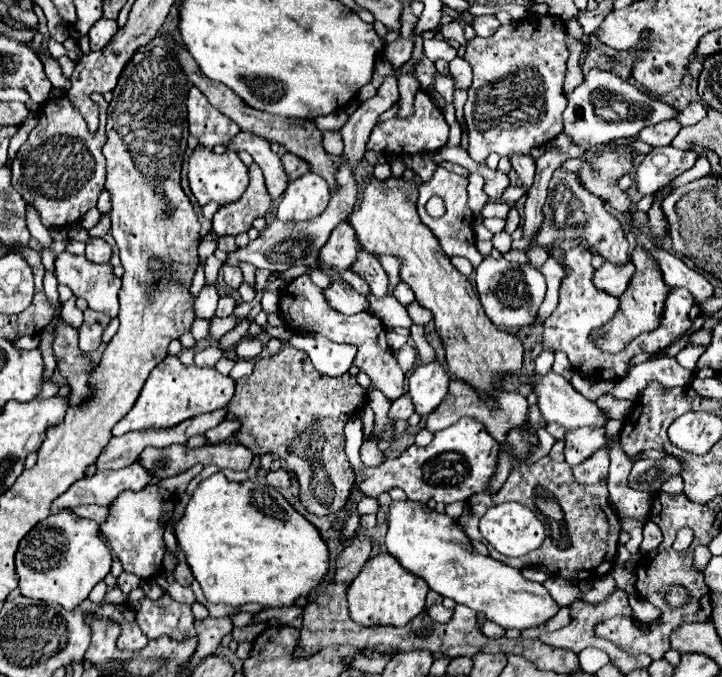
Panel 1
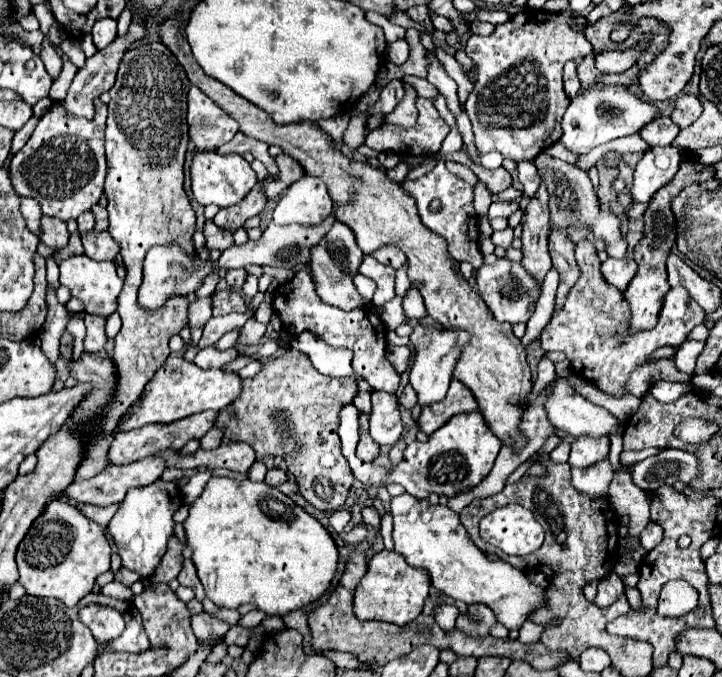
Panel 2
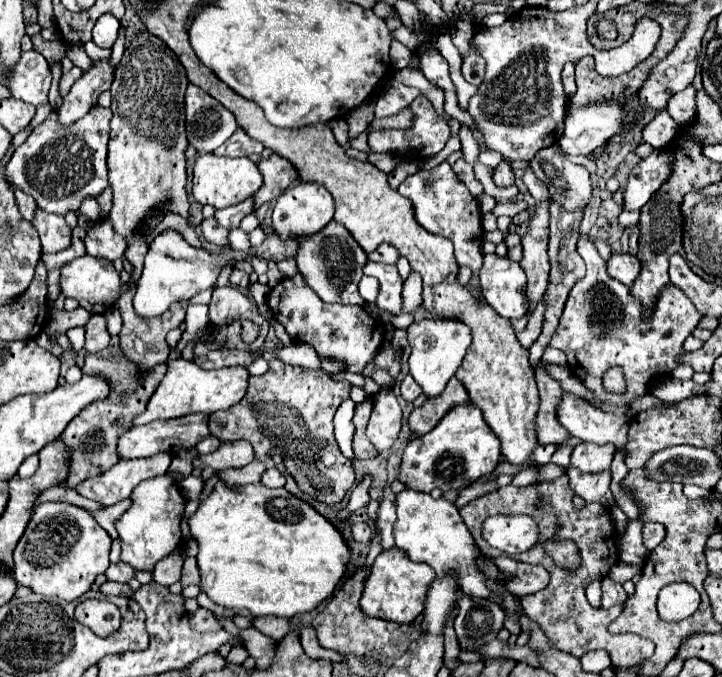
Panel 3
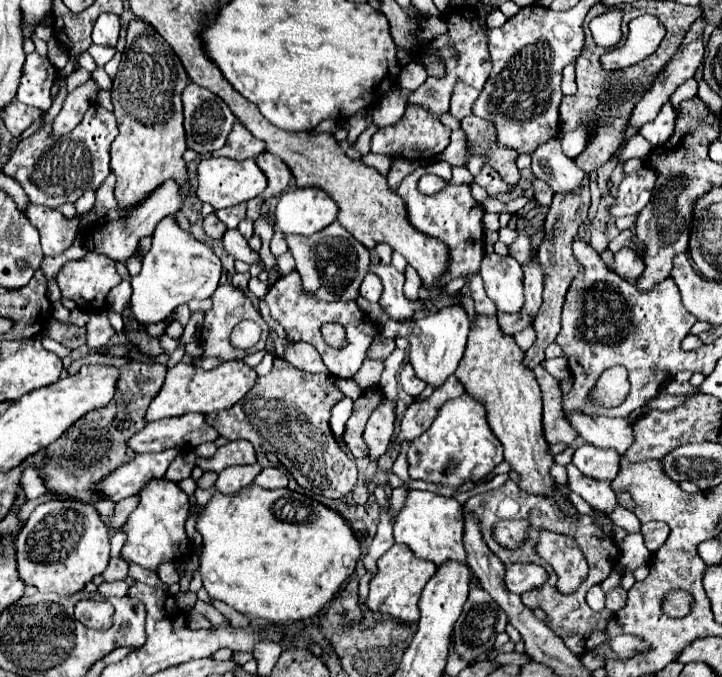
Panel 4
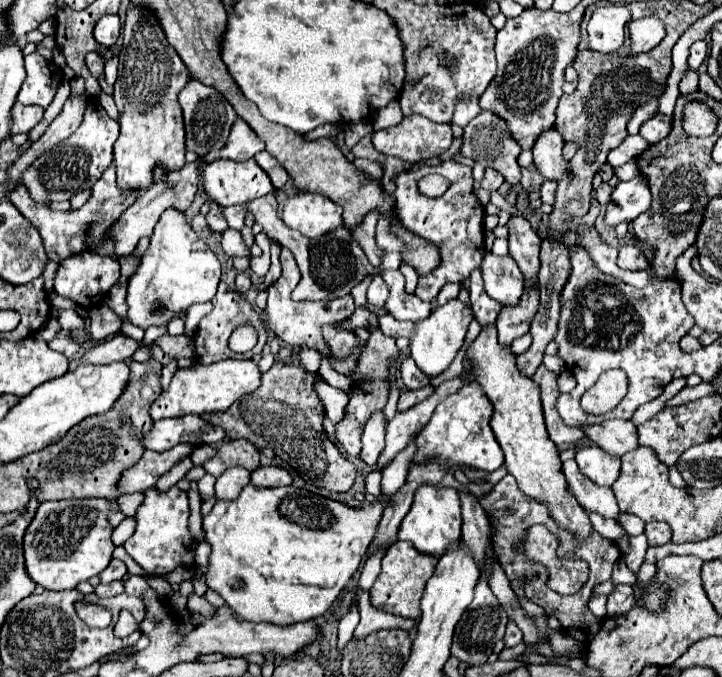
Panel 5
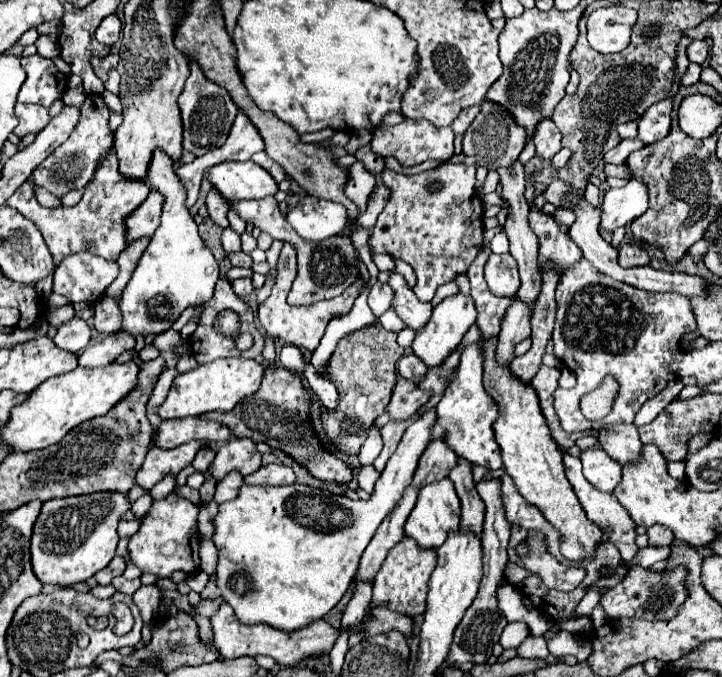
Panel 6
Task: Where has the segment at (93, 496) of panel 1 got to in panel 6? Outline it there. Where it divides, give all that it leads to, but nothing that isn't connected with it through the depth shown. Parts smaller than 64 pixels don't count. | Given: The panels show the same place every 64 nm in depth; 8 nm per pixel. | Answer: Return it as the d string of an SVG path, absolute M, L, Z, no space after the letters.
M192 440L192 442L186 442L186 444L172 448L172 450L152 446L146 454L142 468L136 472L136 482L144 490L150 490L164 476L168 476L168 474L176 476L180 470L190 466L194 456L202 448L210 448L210 444L206 440Z

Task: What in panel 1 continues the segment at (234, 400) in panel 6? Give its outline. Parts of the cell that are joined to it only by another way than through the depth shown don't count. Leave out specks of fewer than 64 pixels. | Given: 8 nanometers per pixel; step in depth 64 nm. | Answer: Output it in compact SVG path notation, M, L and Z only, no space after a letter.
M166 356L166 360L150 372L134 408L116 424L112 434L122 436L132 430L176 426L192 416L224 408L232 400L234 390L236 382L230 376L222 376L216 368L200 368L196 364L184 366L178 356Z

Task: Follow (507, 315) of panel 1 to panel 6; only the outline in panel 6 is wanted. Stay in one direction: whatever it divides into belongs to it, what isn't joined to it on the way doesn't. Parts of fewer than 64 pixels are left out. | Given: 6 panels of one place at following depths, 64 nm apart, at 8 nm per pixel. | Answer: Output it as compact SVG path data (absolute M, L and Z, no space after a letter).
M490 254L484 276L496 296L516 296L520 278L512 254Z

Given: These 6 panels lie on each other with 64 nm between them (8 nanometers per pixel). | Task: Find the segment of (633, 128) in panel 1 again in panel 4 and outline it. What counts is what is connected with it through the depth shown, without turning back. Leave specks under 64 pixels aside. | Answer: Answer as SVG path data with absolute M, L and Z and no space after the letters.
M578 128L562 136L562 150L568 152L570 158L576 158L584 150L586 142L588 142L588 128Z

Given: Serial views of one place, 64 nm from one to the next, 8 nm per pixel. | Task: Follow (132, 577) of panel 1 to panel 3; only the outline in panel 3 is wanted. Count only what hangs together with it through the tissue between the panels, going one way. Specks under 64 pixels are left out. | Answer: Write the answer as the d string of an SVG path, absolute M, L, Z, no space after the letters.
M122 560L116 564L110 564L110 568L106 570L106 578L114 582L128 582L132 576L134 576L134 568L130 564L124 564Z

